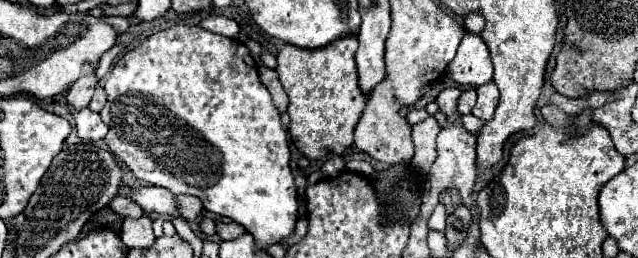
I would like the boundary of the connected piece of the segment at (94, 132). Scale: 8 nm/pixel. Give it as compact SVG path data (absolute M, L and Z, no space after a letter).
M64 102L64 106L70 110L70 114L74 116L76 120L76 130L78 130L78 136L82 140L90 140L90 142L96 142L96 140L102 140L108 132L108 126L104 126L100 114L92 112L88 106L86 108L80 108L80 110L72 110L72 106L68 106L68 102Z

